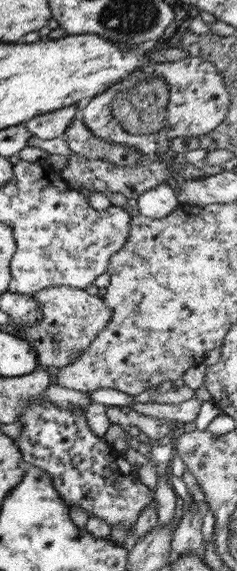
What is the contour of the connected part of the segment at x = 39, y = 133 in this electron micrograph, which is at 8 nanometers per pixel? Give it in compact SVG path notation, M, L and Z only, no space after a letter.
M82 99L74 106L62 107L60 110L50 111L46 114L38 115L23 123L24 128L32 137L38 139L54 139L60 136L68 125L72 123L74 114L78 109L84 109L89 99Z

